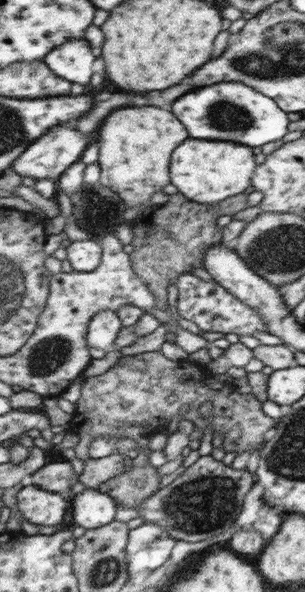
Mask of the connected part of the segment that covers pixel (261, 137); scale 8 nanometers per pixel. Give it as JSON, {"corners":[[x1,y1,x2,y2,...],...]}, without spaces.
{"corners":[[220,82,214,86,196,88,176,98,172,104,174,116,190,128,190,138,222,140,242,146,262,146,277,141,288,132,288,118,276,101,242,83]]}

